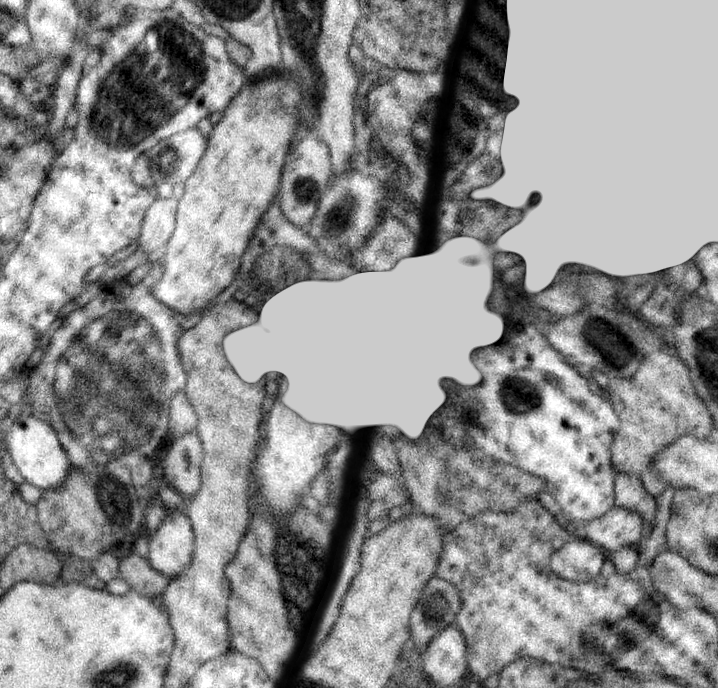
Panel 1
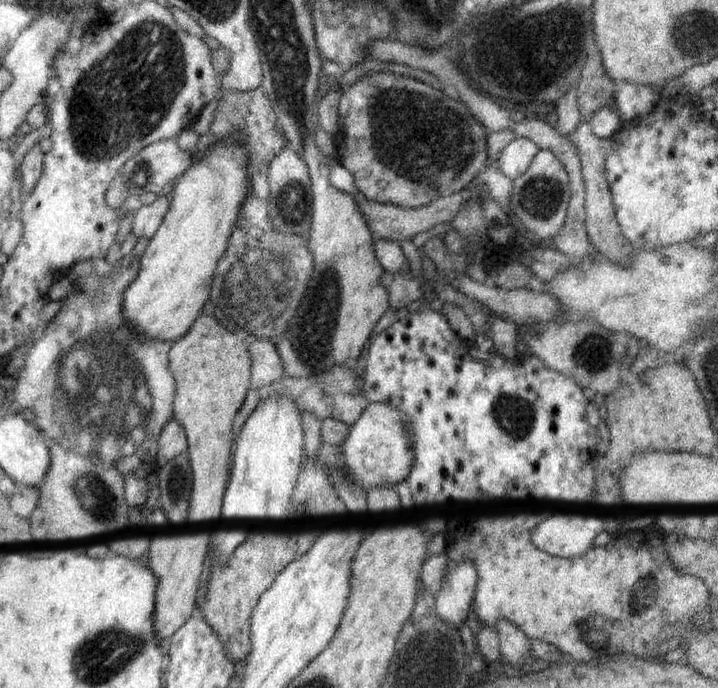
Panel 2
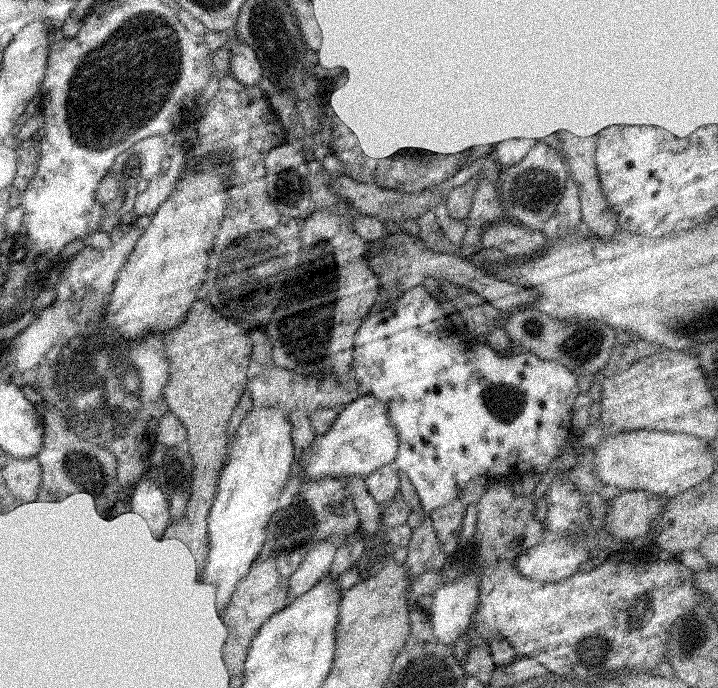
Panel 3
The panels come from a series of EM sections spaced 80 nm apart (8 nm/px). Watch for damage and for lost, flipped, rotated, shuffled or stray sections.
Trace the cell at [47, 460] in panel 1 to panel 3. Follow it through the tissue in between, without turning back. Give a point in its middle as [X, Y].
[15, 424]

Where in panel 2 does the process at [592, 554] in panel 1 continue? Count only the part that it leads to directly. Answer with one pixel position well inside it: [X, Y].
[569, 534]

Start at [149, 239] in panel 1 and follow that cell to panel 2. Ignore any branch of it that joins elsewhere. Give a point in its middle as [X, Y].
[148, 221]

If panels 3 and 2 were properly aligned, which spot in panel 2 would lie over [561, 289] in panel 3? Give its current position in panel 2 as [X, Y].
[561, 299]

